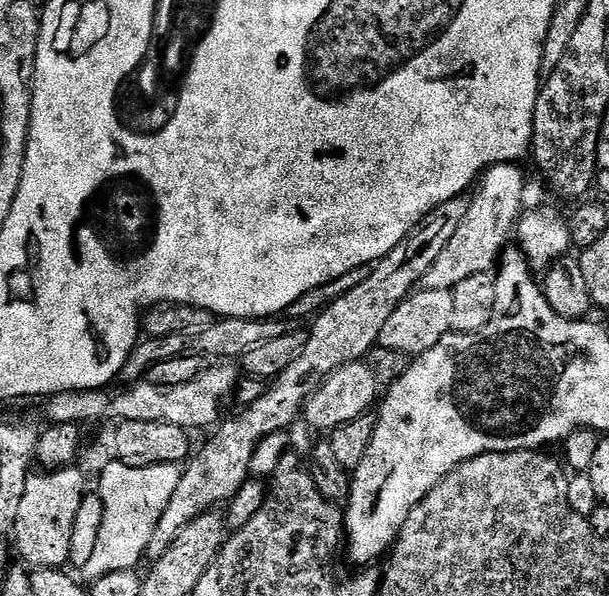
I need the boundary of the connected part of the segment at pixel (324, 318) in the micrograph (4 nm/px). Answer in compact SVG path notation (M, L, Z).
M465 195L450 197L444 205L430 208L429 212L424 214L420 221L416 222L412 232L400 238L397 244L390 248L386 256L376 262L364 274L366 277L362 276L358 280L356 287L351 291L347 291L347 295L335 299L327 308L316 314L315 320L312 322L312 324L314 323L313 330L308 330L303 351L299 351L299 355L293 360L291 367L287 367L280 375L272 378L270 385L273 386L262 397L255 398L234 421L227 422L228 420L226 420L216 430L218 433L198 451L197 457L195 453L195 455L188 458L178 481L178 487L171 496L171 501L166 510L163 511L158 526L155 527L151 544L154 554L160 555L165 552L167 547L171 547L171 543L177 538L179 531L183 531L183 527L187 527L187 523L191 523L191 519L216 510L220 501L225 501L228 497L233 497L240 491L241 484L251 477L252 457L260 441L273 432L288 430L290 428L289 424L296 417L298 420L302 416L306 401L323 384L326 377L330 377L339 367L349 365L352 361L365 359L365 356L369 353L369 348L380 342L383 323L387 323L387 319L391 319L391 311L395 311L397 304L405 300L410 293L420 286L421 276L428 271L428 268L438 258L439 251L443 250L443 247L447 245L447 241L451 239L451 235L455 233L457 225L463 221L463 217L467 213L469 200L470 198Z

